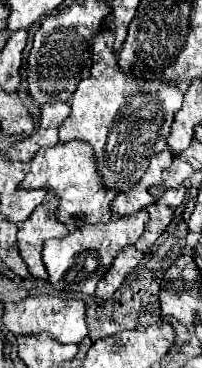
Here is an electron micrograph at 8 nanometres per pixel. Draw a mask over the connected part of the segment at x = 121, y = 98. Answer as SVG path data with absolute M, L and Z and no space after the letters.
M111 29L99 31L93 39L93 67L91 75L83 79L71 97L71 115L59 127L61 143L81 139L93 145L97 169L109 189L123 191L137 183L153 155L167 147L167 135L171 131L173 113L183 103L183 91L175 83L163 83L161 79L139 79L125 73L115 57L115 35Z

